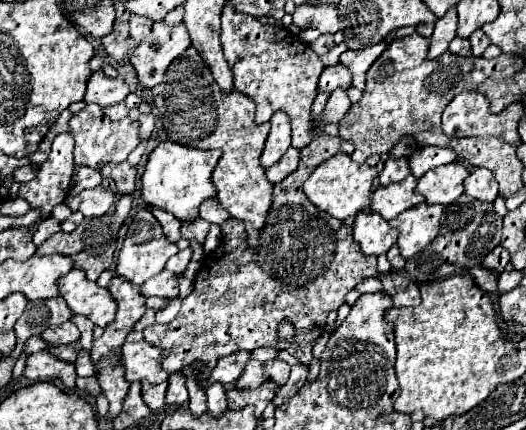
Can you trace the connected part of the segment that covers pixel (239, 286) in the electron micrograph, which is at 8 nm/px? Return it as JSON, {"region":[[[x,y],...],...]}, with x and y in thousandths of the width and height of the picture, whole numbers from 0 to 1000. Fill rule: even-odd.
{"region":[[[606,307],[606,312],[595,321],[595,330],[591,330],[584,344],[576,344],[576,349],[572,349],[572,377],[568,377],[568,391],[565,391],[557,405],[549,405],[534,428],[527,428],[527,433],[523,433],[523,460],[519,460],[515,498],[508,502],[508,526],[504,526],[500,549],[496,549],[496,577],[492,577],[489,586],[485,586],[481,577],[473,577],[473,567],[470,567],[470,549],[462,544],[458,521],[454,521],[454,530],[451,530],[451,526],[443,526],[439,516],[432,516],[432,521],[424,521],[424,526],[420,526],[424,563],[420,563],[420,572],[416,572],[409,586],[401,586],[397,595],[390,595],[390,609],[386,609],[386,619],[382,619],[378,637],[371,642],[371,674],[367,674],[367,679],[348,698],[348,712],[344,712],[344,721],[340,721],[337,740],[333,740],[325,753],[317,753],[317,758],[291,753],[291,758],[283,758],[283,763],[276,763],[276,767],[272,767],[272,781],[279,786],[279,795],[287,795],[287,800],[291,800],[291,805],[298,805],[298,809],[325,814],[325,823],[317,828],[317,837],[314,837],[314,847],[310,847],[310,851],[317,851],[317,865],[321,865],[321,860],[344,860],[352,847],[363,847],[363,842],[378,842],[378,851],[382,851],[382,874],[394,884],[394,879],[397,879],[397,865],[409,856],[409,847],[413,847],[413,837],[416,837],[416,833],[435,828],[435,823],[454,819],[454,814],[485,814],[485,809],[500,809],[500,805],[504,805],[504,809],[508,809],[508,805],[523,805],[523,809],[546,814],[553,828],[561,828],[561,833],[565,833],[565,837],[572,837],[576,847],[587,847],[587,842],[591,842],[591,833],[595,833],[595,828],[591,828],[595,795],[599,795],[599,791],[610,781],[610,772],[618,767],[622,730],[625,730],[629,721],[641,721],[641,716],[652,707],[656,684],[660,684],[663,674],[671,674],[679,656],[686,656],[686,651],[694,651],[694,647],[702,647],[702,642],[721,642],[721,633],[717,633],[717,600],[713,600],[713,595],[694,595],[694,591],[686,591],[683,567],[667,553],[667,530],[663,530],[663,526],[656,526],[652,516],[644,516],[641,507],[625,502],[622,493],[603,488],[603,484],[584,465],[584,456],[580,456],[580,447],[576,447],[576,423],[591,409],[591,395],[599,395],[610,377],[618,377],[618,372],[622,372],[622,367],[629,367],[633,358],[652,353],[652,335],[660,335],[660,330],[656,330],[656,326],[648,326],[644,316],[641,316],[641,321],[629,321],[629,316],[622,316],[618,307]],[[538,744],[549,744],[549,749],[557,753],[557,763],[561,763],[561,781],[557,781],[557,791],[538,791],[538,786],[530,786],[530,753],[534,753]]]}

